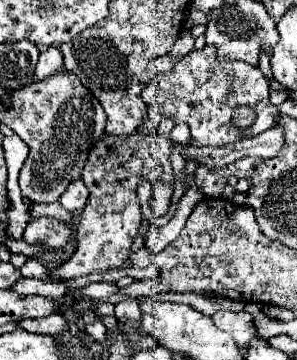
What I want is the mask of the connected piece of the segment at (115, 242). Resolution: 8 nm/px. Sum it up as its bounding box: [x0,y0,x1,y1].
[50,135,176,281]

